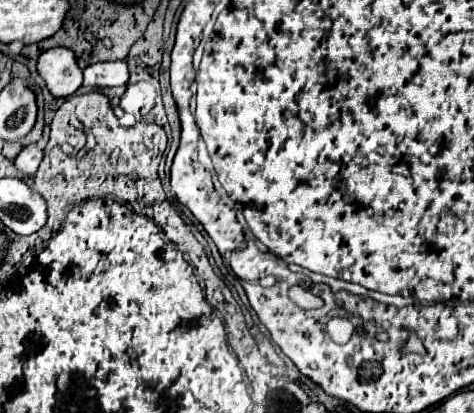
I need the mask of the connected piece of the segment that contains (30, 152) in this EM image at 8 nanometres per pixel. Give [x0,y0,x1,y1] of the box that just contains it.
[16,142,44,174]

